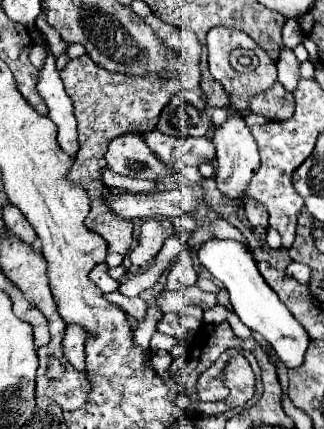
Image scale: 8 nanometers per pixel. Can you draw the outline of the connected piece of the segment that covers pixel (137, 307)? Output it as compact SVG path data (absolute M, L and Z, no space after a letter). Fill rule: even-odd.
M119 291L104 294L104 297L109 302L118 305L138 322L141 322L146 315L148 304L139 297L126 297Z

